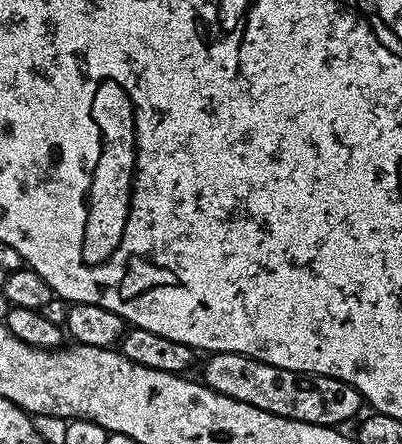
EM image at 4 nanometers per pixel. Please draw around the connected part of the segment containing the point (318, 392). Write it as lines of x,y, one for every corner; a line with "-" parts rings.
233,352
212,353
208,358
211,359
204,364
201,375
204,386
208,386
210,390
221,396
229,396
233,400
253,404
253,408
273,412
273,416
285,416
289,420
301,420
305,424
339,428
344,425
342,422
349,421
365,406
357,388
333,376
293,372

